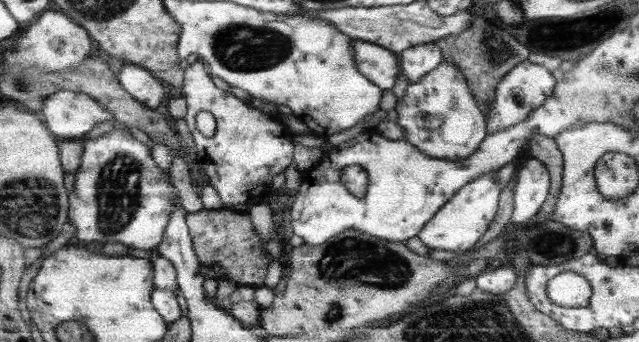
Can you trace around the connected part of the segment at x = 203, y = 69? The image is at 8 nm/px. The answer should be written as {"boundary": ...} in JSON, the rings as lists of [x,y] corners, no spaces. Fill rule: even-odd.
{"boundary":[[[194,59],[186,64],[186,70],[182,96],[186,98],[190,111],[184,119],[191,128],[203,175],[210,179],[228,207],[263,202],[269,197],[278,199],[282,191],[274,188],[274,180],[294,164],[295,134],[277,116],[218,87],[207,63]],[[202,110],[210,111],[216,117],[219,127],[212,138],[204,136],[196,126],[196,116]]]}

